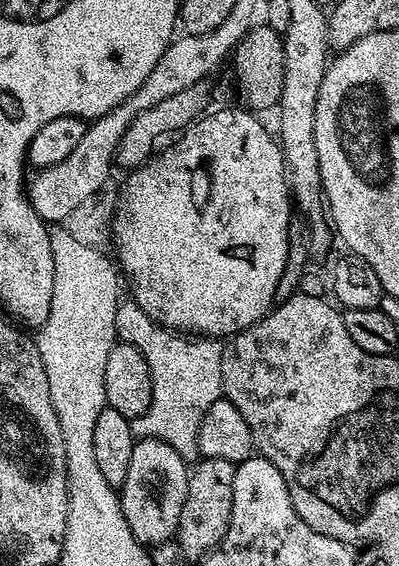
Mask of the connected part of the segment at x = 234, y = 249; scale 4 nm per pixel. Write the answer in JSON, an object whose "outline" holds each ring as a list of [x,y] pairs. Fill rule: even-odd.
{"outline":[[[248,108],[217,109],[214,113],[206,112],[197,118],[174,146],[160,150],[149,158],[144,165],[132,170],[120,186],[120,200],[117,202],[116,216],[113,218],[112,236],[118,249],[115,261],[120,272],[129,280],[133,288],[132,300],[150,319],[158,325],[172,329],[182,335],[196,335],[201,339],[229,339],[251,328],[261,320],[270,309],[274,308],[276,287],[283,275],[288,255],[288,227],[291,220],[291,194],[285,175],[285,160],[280,144],[269,129],[260,124]]]}

